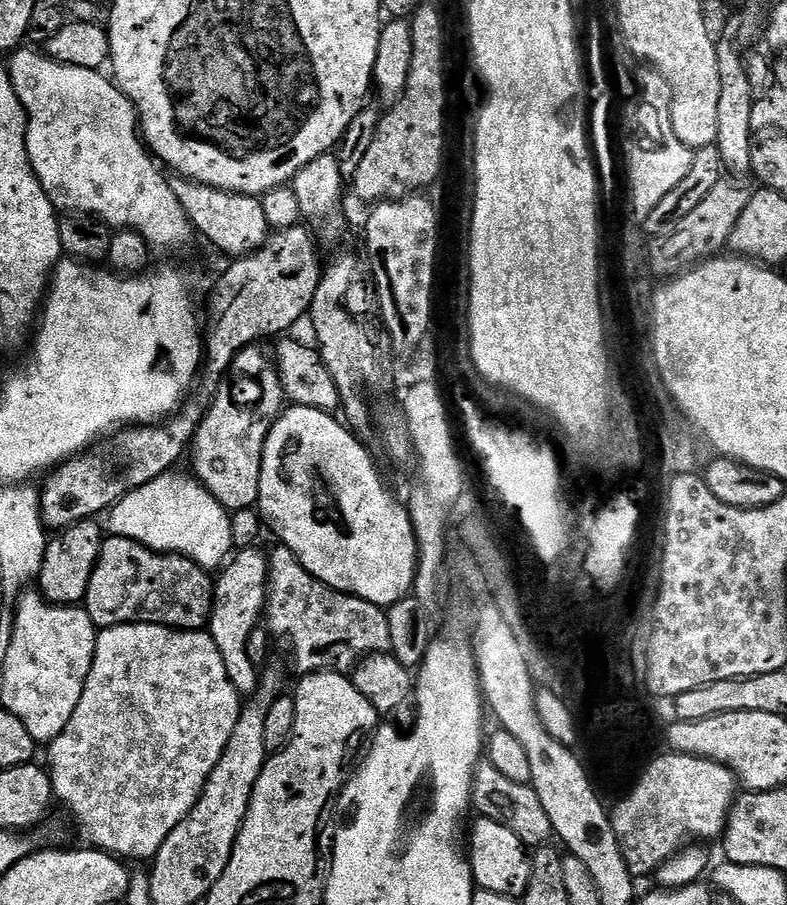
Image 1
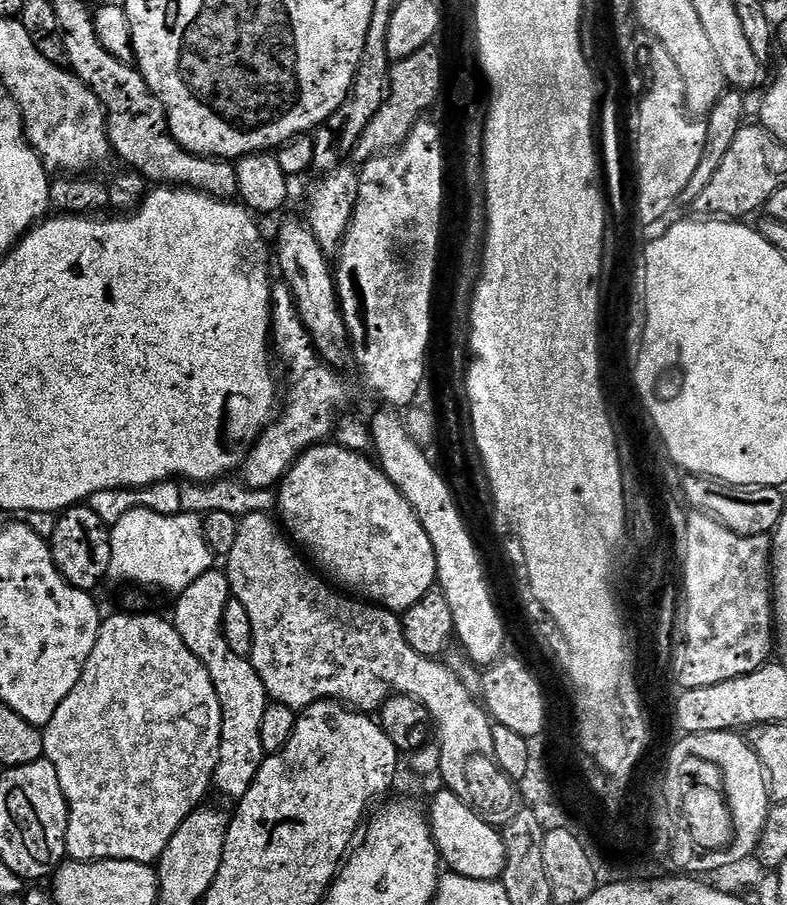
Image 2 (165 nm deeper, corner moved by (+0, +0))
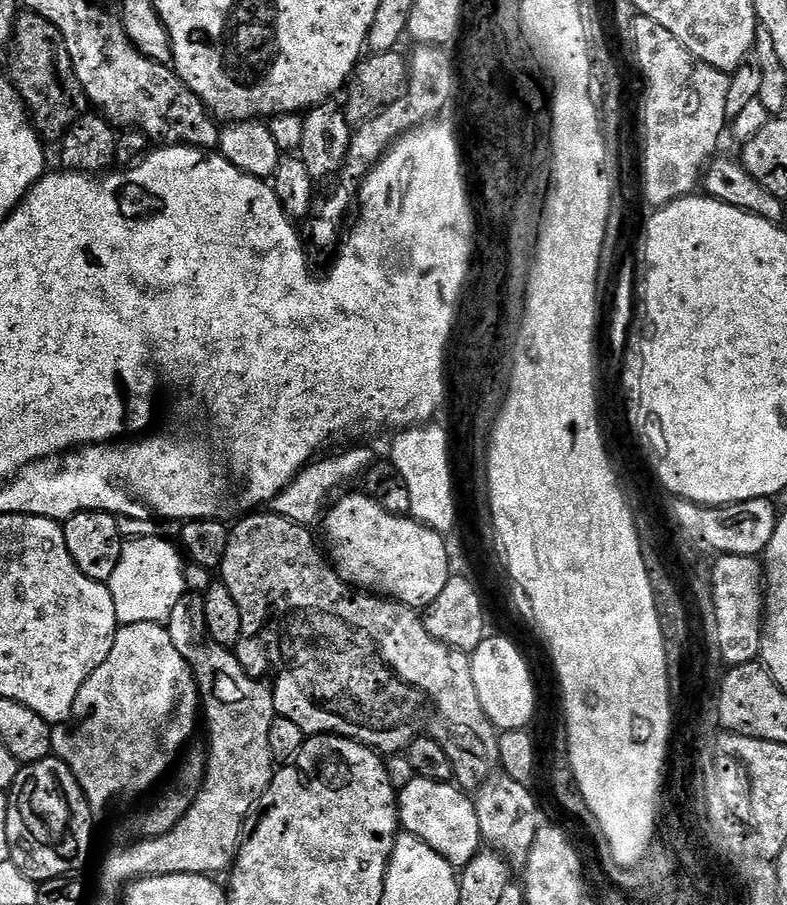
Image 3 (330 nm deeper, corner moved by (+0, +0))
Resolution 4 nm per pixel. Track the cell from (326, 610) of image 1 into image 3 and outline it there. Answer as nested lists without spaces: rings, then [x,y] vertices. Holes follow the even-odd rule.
[[[257,510],[233,523],[228,533],[228,545],[226,546],[226,558],[222,562],[222,566],[218,569],[219,579],[226,586],[226,590],[230,590],[230,594],[234,594],[234,602],[238,602],[238,614],[242,614],[242,634],[240,640],[236,643],[234,649],[234,655],[239,660],[240,665],[247,670],[248,675],[253,678],[264,678],[264,675],[268,671],[272,671],[276,675],[276,681],[271,681],[270,687],[272,689],[272,701],[276,707],[276,715],[282,718],[290,718],[294,722],[298,722],[298,726],[306,734],[331,734],[334,736],[345,736],[351,740],[358,741],[359,744],[365,744],[367,748],[372,748],[374,751],[381,754],[400,754],[407,749],[408,745],[412,743],[414,739],[414,733],[423,734],[428,737],[429,740],[438,742],[442,746],[442,750],[446,750],[446,754],[450,758],[452,763],[452,775],[455,783],[459,785],[463,791],[469,794],[475,794],[479,792],[483,784],[488,783],[489,780],[493,779],[494,773],[500,768],[500,755],[498,754],[498,742],[500,741],[498,735],[498,729],[493,726],[490,722],[490,718],[482,710],[482,702],[478,702],[478,690],[474,690],[474,674],[472,673],[472,661],[469,653],[459,652],[454,650],[450,646],[446,646],[442,642],[438,642],[434,638],[430,638],[430,630],[426,630],[424,625],[424,617],[415,608],[408,608],[405,604],[400,604],[396,600],[385,600],[381,597],[371,595],[367,592],[361,592],[359,590],[350,590],[348,585],[342,582],[342,578],[336,572],[336,569],[332,567],[327,555],[316,545],[316,540],[311,536],[309,529],[303,524],[296,524],[290,518],[282,518],[278,514],[274,514],[270,510]]]

